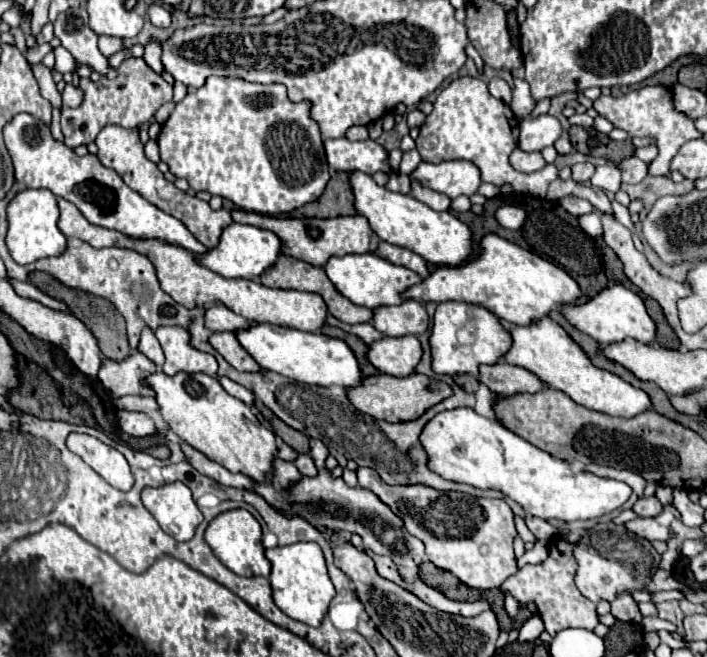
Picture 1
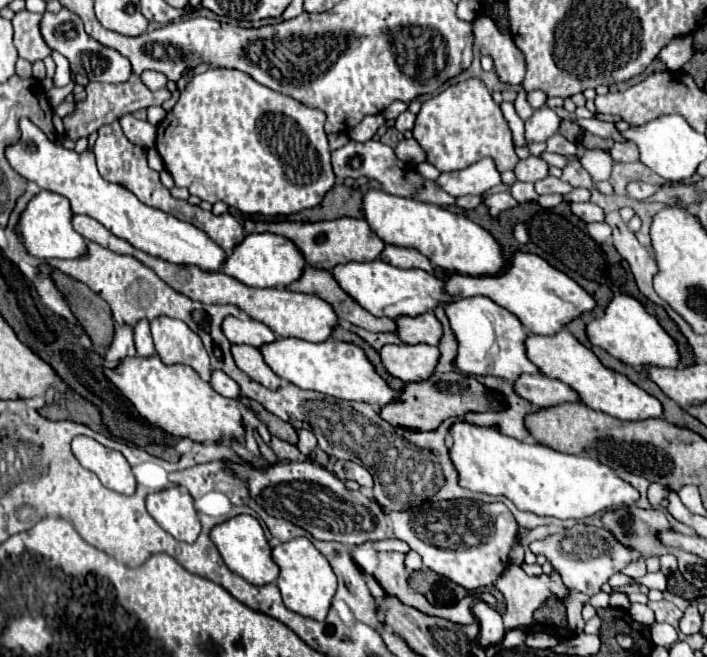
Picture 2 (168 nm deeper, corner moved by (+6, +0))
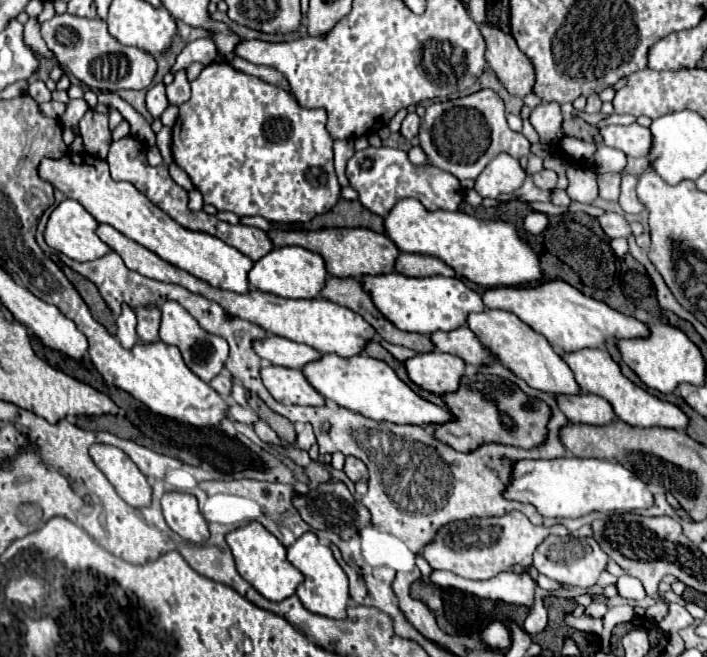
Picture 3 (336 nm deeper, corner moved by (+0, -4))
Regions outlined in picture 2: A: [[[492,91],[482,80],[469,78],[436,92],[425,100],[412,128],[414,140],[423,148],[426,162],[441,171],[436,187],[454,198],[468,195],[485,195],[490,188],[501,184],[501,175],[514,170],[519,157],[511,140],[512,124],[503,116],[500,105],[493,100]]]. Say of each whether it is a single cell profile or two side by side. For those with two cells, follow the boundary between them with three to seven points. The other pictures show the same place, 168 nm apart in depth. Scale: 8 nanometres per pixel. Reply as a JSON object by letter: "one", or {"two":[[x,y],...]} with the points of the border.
{"A":{"two":[[441,173],[465,167],[483,157],[490,158],[500,173]]}}

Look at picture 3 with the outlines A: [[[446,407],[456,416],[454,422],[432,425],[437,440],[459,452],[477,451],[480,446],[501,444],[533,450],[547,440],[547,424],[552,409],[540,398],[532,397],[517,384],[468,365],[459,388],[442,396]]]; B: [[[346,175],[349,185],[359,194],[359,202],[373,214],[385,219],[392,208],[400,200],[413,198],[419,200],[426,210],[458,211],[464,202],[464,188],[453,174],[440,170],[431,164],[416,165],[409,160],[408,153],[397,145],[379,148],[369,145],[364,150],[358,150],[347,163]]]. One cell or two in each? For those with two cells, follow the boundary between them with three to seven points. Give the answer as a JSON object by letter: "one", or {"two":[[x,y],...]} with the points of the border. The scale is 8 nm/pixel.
{"A":"one","B":"one"}

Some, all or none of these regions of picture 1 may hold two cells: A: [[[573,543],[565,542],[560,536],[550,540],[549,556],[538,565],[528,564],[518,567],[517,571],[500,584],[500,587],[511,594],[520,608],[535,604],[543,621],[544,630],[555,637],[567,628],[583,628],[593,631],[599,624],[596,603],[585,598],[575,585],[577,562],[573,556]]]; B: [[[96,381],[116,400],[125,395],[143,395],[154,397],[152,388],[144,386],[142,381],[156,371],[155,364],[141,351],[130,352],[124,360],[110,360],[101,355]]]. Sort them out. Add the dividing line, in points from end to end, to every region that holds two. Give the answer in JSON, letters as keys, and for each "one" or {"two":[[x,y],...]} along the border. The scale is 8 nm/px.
{"A":"one","B":"one"}

